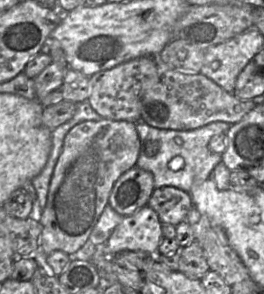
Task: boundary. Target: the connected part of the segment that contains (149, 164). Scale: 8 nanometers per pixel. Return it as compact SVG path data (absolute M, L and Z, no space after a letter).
M142 120L136 122L136 130L142 146L145 142L159 142L159 151L155 156L147 156L141 147L136 166L149 171L154 177L154 187L172 186L189 193L196 183L207 180L214 167L222 161L222 155L209 149L210 139L230 128L224 121L214 121L192 130L171 130L152 127Z

